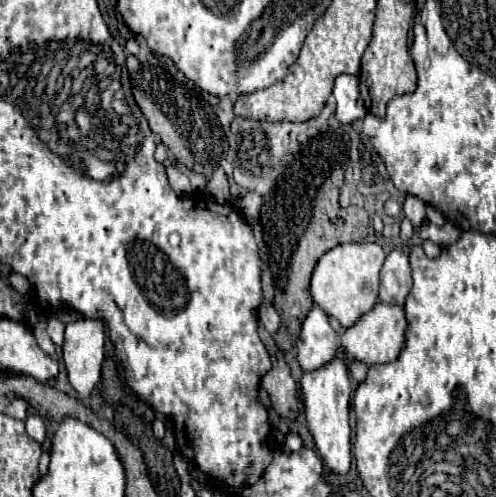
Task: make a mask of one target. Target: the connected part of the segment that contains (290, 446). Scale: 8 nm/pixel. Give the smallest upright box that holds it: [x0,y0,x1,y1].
[284,433,302,453]

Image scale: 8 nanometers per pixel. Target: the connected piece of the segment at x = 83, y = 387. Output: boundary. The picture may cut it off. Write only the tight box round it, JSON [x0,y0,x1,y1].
[62,319,104,397]

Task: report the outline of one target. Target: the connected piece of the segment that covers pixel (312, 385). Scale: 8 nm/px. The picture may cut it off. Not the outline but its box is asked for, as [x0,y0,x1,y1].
[302,357,350,475]

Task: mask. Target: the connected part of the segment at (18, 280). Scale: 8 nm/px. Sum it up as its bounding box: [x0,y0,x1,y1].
[8,273,32,295]

